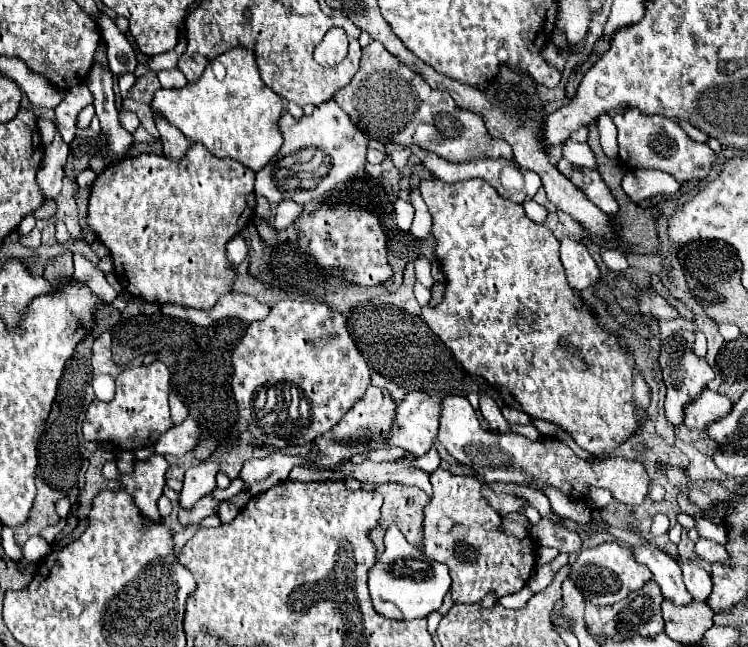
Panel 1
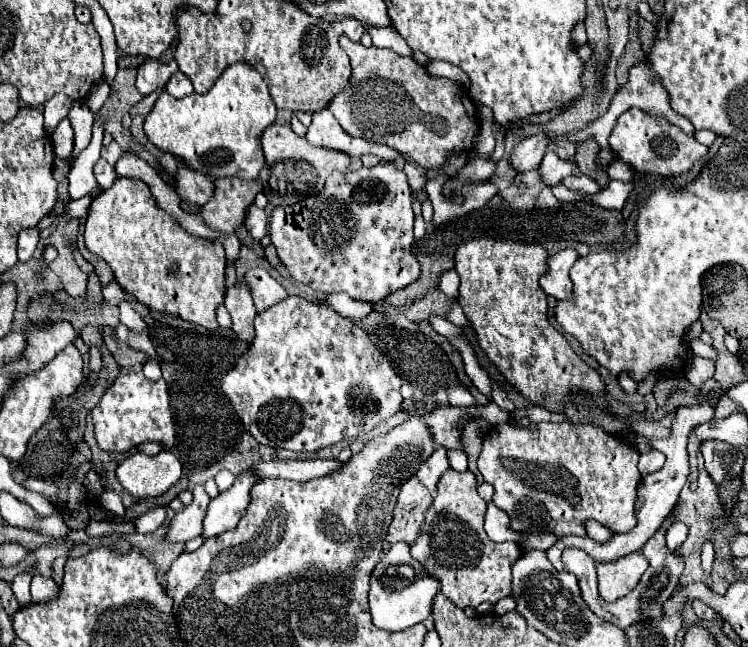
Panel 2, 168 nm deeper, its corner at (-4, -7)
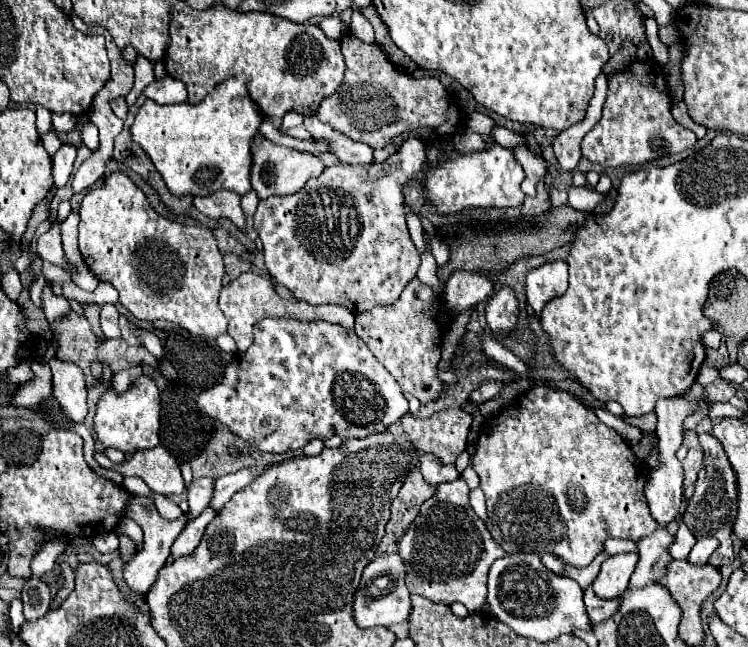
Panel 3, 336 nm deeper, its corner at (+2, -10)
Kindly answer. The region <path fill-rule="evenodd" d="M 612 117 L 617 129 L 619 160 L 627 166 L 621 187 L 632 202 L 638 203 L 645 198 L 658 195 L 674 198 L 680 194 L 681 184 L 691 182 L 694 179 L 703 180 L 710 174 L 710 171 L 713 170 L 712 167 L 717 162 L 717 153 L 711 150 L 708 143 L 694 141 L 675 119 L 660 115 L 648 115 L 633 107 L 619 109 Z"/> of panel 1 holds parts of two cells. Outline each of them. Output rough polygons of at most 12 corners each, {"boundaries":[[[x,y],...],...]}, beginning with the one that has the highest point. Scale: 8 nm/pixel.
{"boundaries":[[[612,115],[619,160],[678,183],[706,178],[716,154],[677,120]],[[627,169],[621,183],[635,203],[674,198],[681,187],[655,169]]]}

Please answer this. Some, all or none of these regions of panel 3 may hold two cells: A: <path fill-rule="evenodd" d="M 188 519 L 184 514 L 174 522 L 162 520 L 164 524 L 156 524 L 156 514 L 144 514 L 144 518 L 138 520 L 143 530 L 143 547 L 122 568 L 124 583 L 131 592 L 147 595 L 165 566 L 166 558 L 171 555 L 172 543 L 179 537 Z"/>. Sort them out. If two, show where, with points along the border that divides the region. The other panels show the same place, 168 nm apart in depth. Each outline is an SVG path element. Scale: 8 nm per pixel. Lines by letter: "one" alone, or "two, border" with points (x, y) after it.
A: one

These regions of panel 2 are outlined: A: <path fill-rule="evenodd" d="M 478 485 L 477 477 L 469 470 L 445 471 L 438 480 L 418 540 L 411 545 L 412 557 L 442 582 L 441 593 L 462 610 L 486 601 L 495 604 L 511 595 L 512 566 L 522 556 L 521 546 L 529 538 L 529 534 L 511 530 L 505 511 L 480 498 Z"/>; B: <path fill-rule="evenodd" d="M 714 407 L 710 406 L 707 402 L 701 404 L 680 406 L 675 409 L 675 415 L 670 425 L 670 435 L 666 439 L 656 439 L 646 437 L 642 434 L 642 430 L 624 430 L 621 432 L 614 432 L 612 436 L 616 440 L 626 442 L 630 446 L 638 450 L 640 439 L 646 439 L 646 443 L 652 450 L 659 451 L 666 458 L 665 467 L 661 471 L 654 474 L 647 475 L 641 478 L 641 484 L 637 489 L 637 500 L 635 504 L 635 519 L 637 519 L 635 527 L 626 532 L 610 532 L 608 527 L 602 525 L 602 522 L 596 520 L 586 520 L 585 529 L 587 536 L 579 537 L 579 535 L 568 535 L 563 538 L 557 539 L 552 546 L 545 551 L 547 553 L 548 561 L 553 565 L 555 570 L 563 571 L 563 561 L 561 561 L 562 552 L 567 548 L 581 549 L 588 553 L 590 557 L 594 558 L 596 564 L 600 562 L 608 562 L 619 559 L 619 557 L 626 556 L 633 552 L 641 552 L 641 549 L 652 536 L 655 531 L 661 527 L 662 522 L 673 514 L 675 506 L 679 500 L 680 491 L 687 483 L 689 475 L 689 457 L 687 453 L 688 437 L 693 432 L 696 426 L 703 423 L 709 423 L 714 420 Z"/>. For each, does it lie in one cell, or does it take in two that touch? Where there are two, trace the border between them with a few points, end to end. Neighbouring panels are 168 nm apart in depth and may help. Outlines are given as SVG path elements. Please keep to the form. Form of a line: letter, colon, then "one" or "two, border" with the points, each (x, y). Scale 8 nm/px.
A: two, border (487, 503), (483, 523), (485, 533), (495, 541), (511, 540), (521, 545)
B: two, border (611, 532), (609, 538), (600, 543), (587, 536)

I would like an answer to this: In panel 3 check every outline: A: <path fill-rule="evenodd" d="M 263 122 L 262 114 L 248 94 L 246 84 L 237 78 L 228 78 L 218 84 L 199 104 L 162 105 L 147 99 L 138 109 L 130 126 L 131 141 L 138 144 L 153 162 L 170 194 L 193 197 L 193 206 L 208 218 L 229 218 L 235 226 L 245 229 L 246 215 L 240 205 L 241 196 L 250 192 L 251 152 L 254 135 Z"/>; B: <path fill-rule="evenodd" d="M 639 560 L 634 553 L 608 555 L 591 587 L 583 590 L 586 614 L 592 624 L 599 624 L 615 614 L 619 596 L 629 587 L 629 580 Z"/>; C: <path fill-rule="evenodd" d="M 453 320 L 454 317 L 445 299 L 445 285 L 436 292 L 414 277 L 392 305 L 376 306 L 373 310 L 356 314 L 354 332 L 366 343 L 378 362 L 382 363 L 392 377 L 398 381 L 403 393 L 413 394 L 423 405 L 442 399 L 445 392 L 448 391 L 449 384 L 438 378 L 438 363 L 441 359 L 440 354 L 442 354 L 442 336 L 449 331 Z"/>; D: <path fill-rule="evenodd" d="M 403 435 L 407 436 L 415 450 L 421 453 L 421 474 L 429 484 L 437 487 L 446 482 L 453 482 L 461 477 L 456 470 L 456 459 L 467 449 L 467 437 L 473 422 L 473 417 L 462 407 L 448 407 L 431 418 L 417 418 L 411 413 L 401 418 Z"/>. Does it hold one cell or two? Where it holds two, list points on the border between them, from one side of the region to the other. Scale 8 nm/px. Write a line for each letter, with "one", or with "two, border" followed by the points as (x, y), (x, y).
A: two, border (193, 197), (205, 196), (220, 189), (228, 189), (240, 197)
B: two, border (591, 587), (600, 598), (618, 599)
C: one
D: two, border (421, 455), (430, 454), (445, 464), (454, 464)

